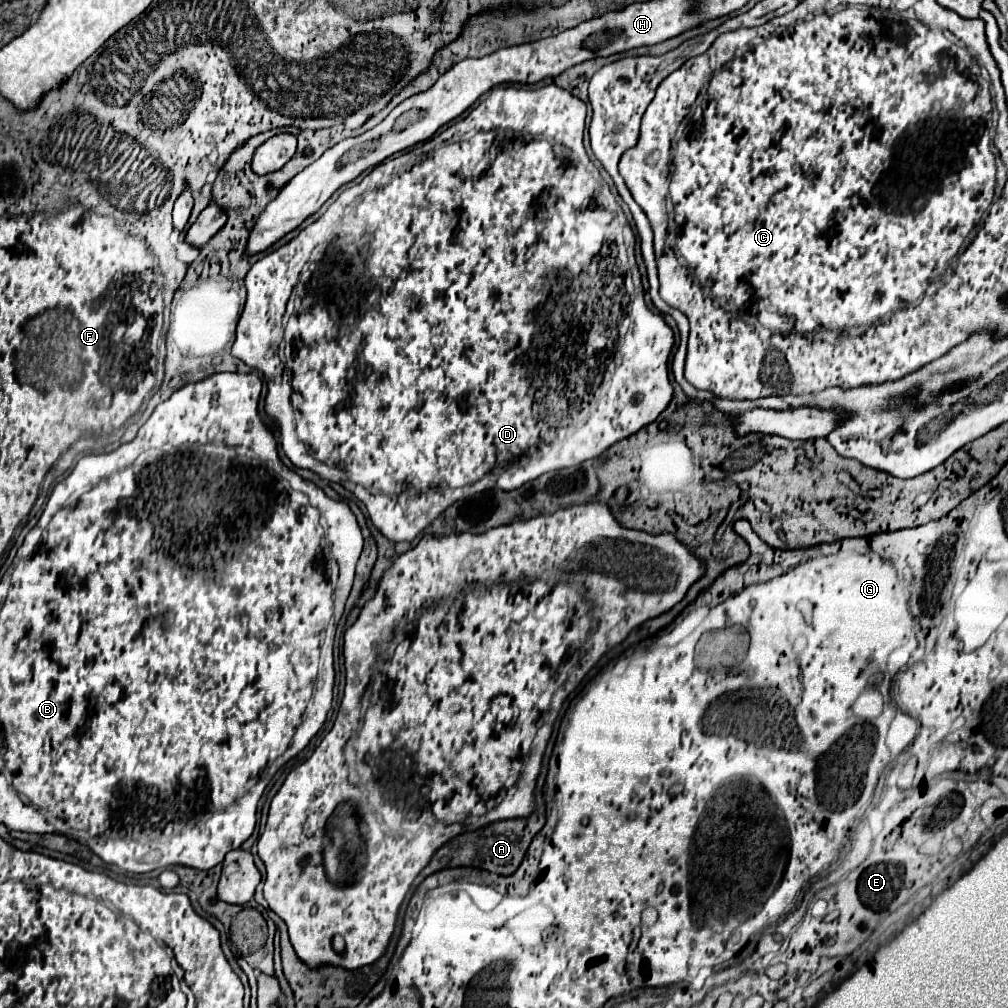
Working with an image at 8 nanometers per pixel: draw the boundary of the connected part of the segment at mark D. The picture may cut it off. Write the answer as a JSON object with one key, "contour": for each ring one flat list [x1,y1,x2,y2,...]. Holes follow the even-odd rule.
{"contour":[[555,84,541,88,529,88,526,85,509,85,506,88,496,86,463,120,457,120,449,128,441,130,429,142,415,146,397,158,389,158,377,164,363,178,361,184,355,184,341,192,341,196,317,222,301,230,299,236,293,238,289,244,271,254,265,254,257,264,253,264,245,278,247,304,237,324,237,338,231,354,247,366,263,372,269,386,265,412,273,416,281,426,281,446,285,454,295,466,301,464,297,468,307,468,321,478,329,482,339,482,347,490,351,490,367,506,371,522,391,542,413,542,425,530,425,526,429,526,441,512,445,512,447,506,457,500,467,500,491,488,517,490,545,472,563,470,589,458,597,458,615,442,629,438,639,428,657,420,657,416,673,400,673,386,669,382,667,370,667,360,675,342,673,330,665,324,661,314,651,312,643,300,641,274,635,262,633,230,615,196,611,194,609,184,601,178,599,170,593,166,583,148,585,114,585,104],[295,284,295,310,285,326,285,356,291,358,287,368,289,372,293,372,289,378,289,388,291,404,297,418,297,434,293,410,289,408,289,404,281,408,281,372,284,371,284,364,281,364,281,358,277,356,279,344,283,342,281,320],[339,324,345,326,343,332,339,332]]}

